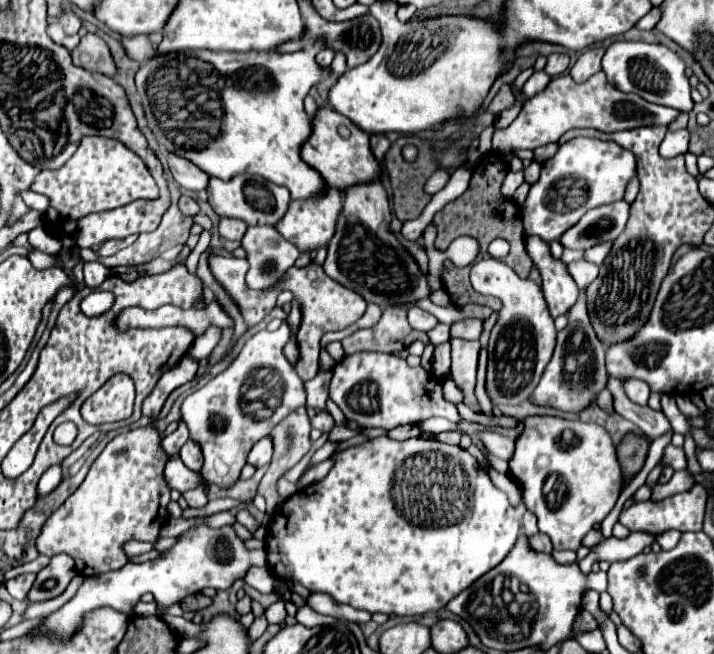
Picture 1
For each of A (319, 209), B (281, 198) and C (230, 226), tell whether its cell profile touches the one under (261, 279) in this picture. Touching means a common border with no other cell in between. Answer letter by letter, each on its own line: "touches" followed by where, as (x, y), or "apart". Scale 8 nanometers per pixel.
A: touches (286, 239)
B: touches (261, 224)
C: touches (243, 234)

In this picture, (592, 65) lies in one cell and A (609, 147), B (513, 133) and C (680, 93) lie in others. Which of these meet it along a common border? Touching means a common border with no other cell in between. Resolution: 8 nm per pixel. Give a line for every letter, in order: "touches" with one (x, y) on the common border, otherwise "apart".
A: apart
B: touches (585, 80)
C: touches (602, 59)

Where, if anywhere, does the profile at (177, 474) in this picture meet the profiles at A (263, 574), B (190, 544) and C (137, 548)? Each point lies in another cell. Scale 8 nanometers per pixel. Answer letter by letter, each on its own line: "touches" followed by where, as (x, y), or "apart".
A: apart
B: apart
C: apart

